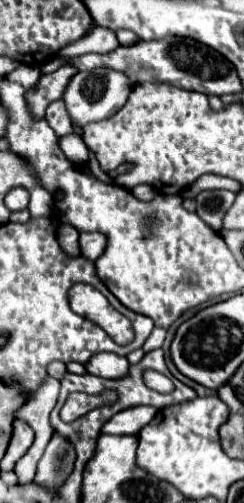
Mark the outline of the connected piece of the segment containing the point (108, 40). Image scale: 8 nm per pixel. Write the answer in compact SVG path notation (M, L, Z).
M95 26L91 34L87 34L81 40L69 44L69 48L65 48L65 52L59 52L59 56L71 56L71 54L77 54L77 50L107 54L107 52L113 52L117 48L117 44L119 42L115 38L115 32L109 32L105 28Z

